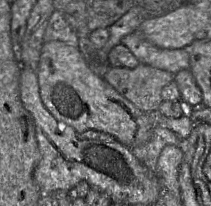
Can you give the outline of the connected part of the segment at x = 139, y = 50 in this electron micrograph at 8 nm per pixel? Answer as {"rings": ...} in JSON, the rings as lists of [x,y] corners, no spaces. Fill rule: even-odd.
{"rings":[[[134,31],[124,36],[121,43],[128,47],[128,49],[133,53],[140,63],[171,72],[174,75],[181,70],[190,69],[190,57],[185,48],[165,49],[157,47],[145,39],[139,31]]]}

